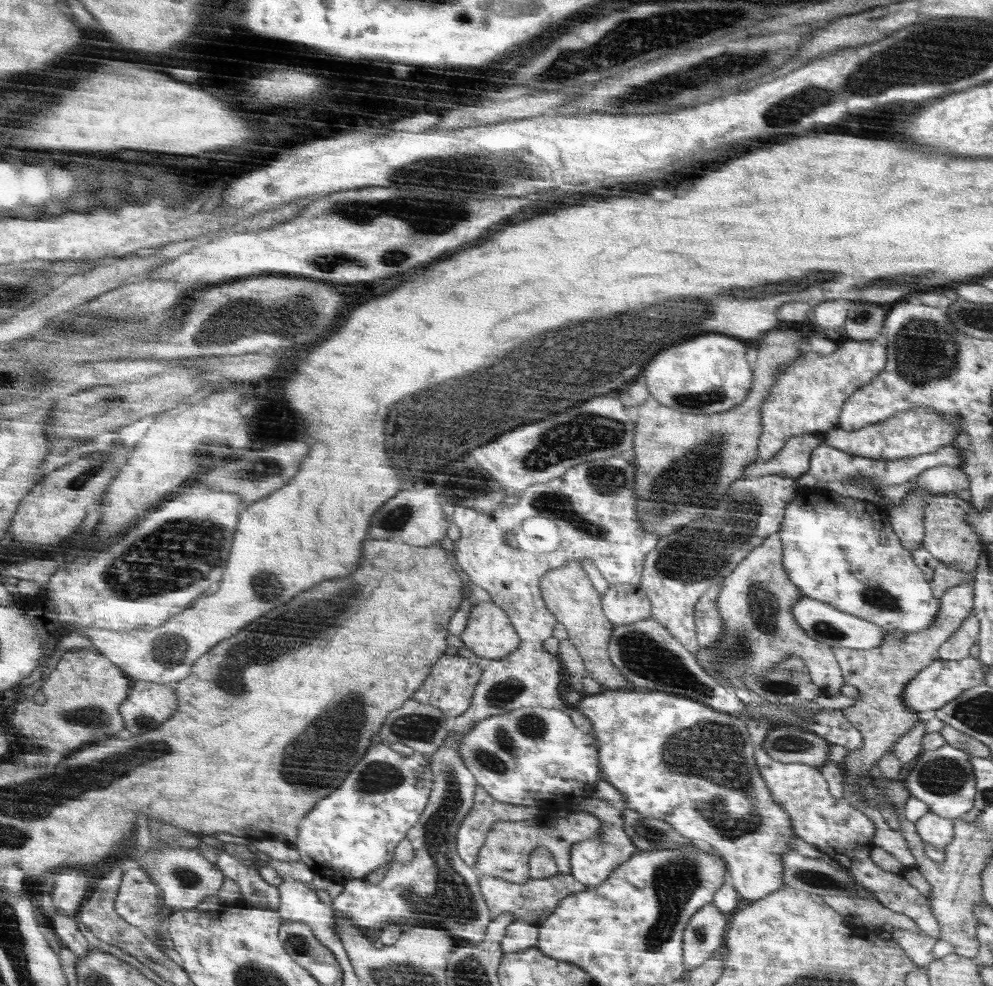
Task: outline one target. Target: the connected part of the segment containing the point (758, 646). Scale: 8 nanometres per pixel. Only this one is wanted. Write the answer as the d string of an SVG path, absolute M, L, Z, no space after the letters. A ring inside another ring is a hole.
M772 534L771 537L769 537L766 541L763 542L762 545L759 547L756 547L754 550L751 550L750 553L748 553L748 556L746 560L743 562L740 562L739 566L736 566L735 570L732 570L732 573L728 574L727 577L724 577L724 580L722 582L722 590L720 590L720 596L724 596L724 600L718 600L718 602L724 602L724 606L719 606L720 612L722 612L722 619L724 619L724 632L722 632L722 638L712 646L712 648L706 648L704 650L704 654L702 652L694 652L693 654L696 657L696 661L698 661L701 666L703 666L703 670L707 672L707 674L710 674L716 681L720 682L720 684L723 685L724 681L731 682L734 684L734 686L742 687L742 674L745 674L746 672L750 672L751 674L756 674L757 677L759 677L760 674L765 674L766 672L769 672L773 666L776 664L779 664L780 661L784 661L784 659L788 659L790 655L796 655L797 657L800 657L805 663L806 666L809 668L812 682L815 683L816 686L820 687L823 694L829 695L829 696L840 696L840 688L844 686L844 677L843 672L839 668L839 661L834 655L834 649L831 648L831 646L828 646L826 644L820 644L820 642L816 641L812 637L808 637L808 634L804 632L804 629L796 623L796 618L794 618L794 615L792 615L792 606L800 600L802 594L800 592L800 589L791 581L791 579L788 578L787 571L784 570L784 564L783 564L783 544L780 542L780 538L778 534Z

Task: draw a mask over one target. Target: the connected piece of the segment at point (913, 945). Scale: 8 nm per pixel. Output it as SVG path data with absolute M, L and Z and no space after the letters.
M895 929L891 935L893 942L898 943L903 948L917 968L927 967L935 961L932 951L936 940L926 934L920 935L919 933Z

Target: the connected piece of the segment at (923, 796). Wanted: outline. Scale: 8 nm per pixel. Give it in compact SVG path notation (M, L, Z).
M950 744L940 746L938 750L922 751L916 758L916 764L904 782L910 796L905 804L904 818L916 822L932 811L948 819L963 817L974 804L976 778L970 764L970 754L958 750Z

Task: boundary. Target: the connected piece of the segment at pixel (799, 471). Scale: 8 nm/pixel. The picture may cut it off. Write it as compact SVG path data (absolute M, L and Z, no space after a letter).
M811 435L796 436L786 440L784 448L770 461L759 462L748 466L743 473L743 478L766 476L788 476L796 479L809 470L811 453L821 443L821 438Z

